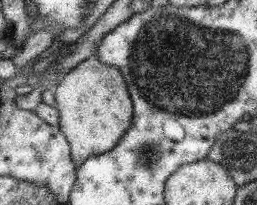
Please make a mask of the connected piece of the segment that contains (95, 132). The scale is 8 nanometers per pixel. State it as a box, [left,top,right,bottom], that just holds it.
[54,52,134,167]

